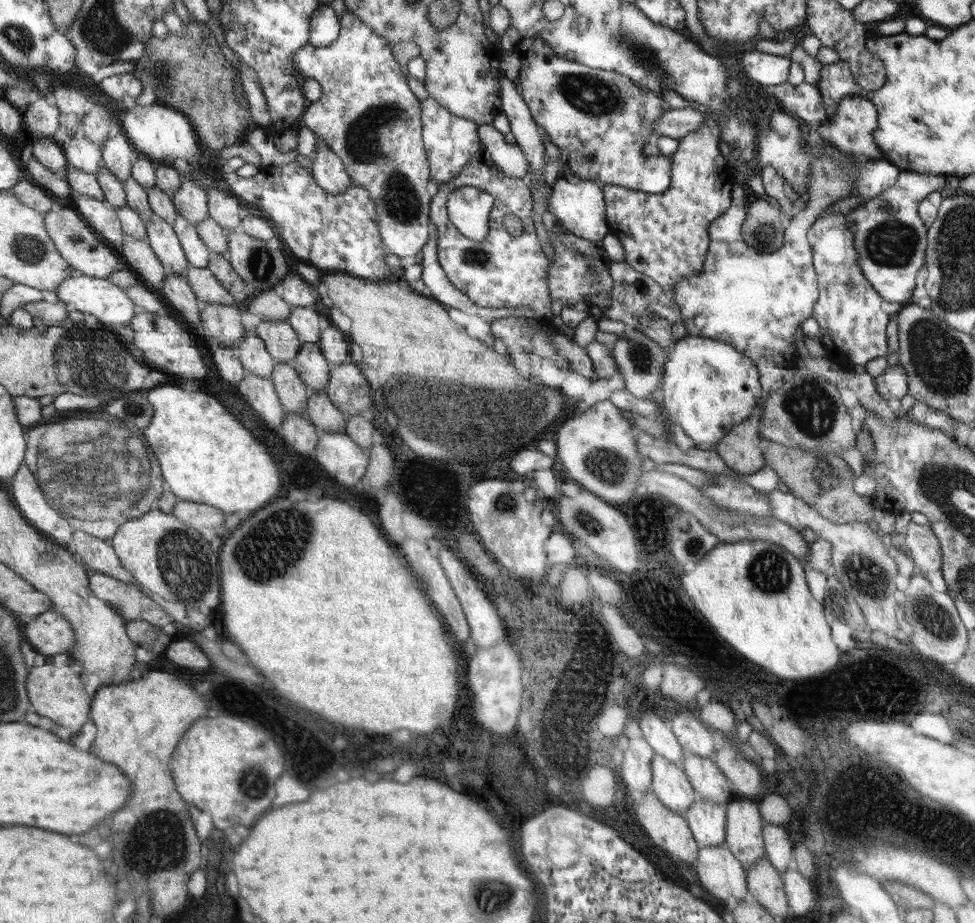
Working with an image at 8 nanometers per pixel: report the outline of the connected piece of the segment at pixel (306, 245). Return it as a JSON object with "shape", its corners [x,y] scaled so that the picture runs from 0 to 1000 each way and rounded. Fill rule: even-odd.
{"shape":[[[303,173],[289,180],[268,181],[263,190],[248,192],[242,185],[233,183],[229,189],[232,199],[236,202],[236,210],[265,223],[265,228],[273,235],[284,250],[284,260],[293,264],[297,273],[314,284],[318,284],[328,295],[357,296],[367,301],[394,304],[401,297],[401,290],[394,282],[396,270],[390,252],[389,228],[375,203],[358,202],[350,210],[339,210],[327,200],[317,182],[308,180]]]}

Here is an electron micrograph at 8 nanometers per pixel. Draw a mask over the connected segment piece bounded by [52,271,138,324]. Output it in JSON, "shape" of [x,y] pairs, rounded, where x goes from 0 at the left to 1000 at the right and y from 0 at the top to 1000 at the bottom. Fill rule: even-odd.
{"shape":[[[80,294],[74,295],[59,313],[54,316],[54,325],[59,325],[67,330],[76,330],[78,336],[94,340],[103,346],[103,349],[113,349],[113,351],[131,351],[133,345],[137,343],[139,338],[138,328],[134,326],[133,320],[129,314],[123,314],[117,310],[111,302],[94,301]]]}

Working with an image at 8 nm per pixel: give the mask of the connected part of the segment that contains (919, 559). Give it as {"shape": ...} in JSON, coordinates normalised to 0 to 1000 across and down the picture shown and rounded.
{"shape":[[[935,564],[929,570],[929,577],[917,581],[919,592],[931,598],[942,620],[951,624],[953,620],[965,618],[967,607],[962,582],[955,571]]]}

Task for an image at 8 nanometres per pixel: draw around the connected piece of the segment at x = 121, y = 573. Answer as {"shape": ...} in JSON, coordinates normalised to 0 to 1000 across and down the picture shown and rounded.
{"shape":[[[79,574],[77,581],[74,582],[72,589],[70,589],[70,596],[74,600],[78,600],[79,605],[82,605],[86,609],[90,616],[94,616],[99,621],[114,623],[115,626],[123,627],[125,631],[131,631],[133,633],[141,633],[144,638],[147,638],[142,631],[139,631],[137,623],[129,614],[125,613],[125,609],[122,602],[117,600],[118,593],[109,589],[109,585],[98,583],[97,580],[90,579],[89,575]]]}

